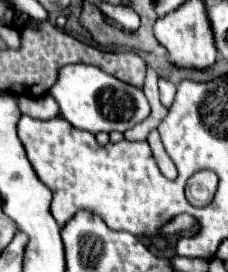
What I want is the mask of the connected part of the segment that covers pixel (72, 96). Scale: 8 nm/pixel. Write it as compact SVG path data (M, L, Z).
M85 63L61 67L57 81L49 93L59 105L59 115L67 119L73 127L85 129L89 133L127 131L133 125L141 123L151 113L143 91L133 89L131 85L119 81L117 77L103 73L101 69L95 69L93 65L85 65Z

